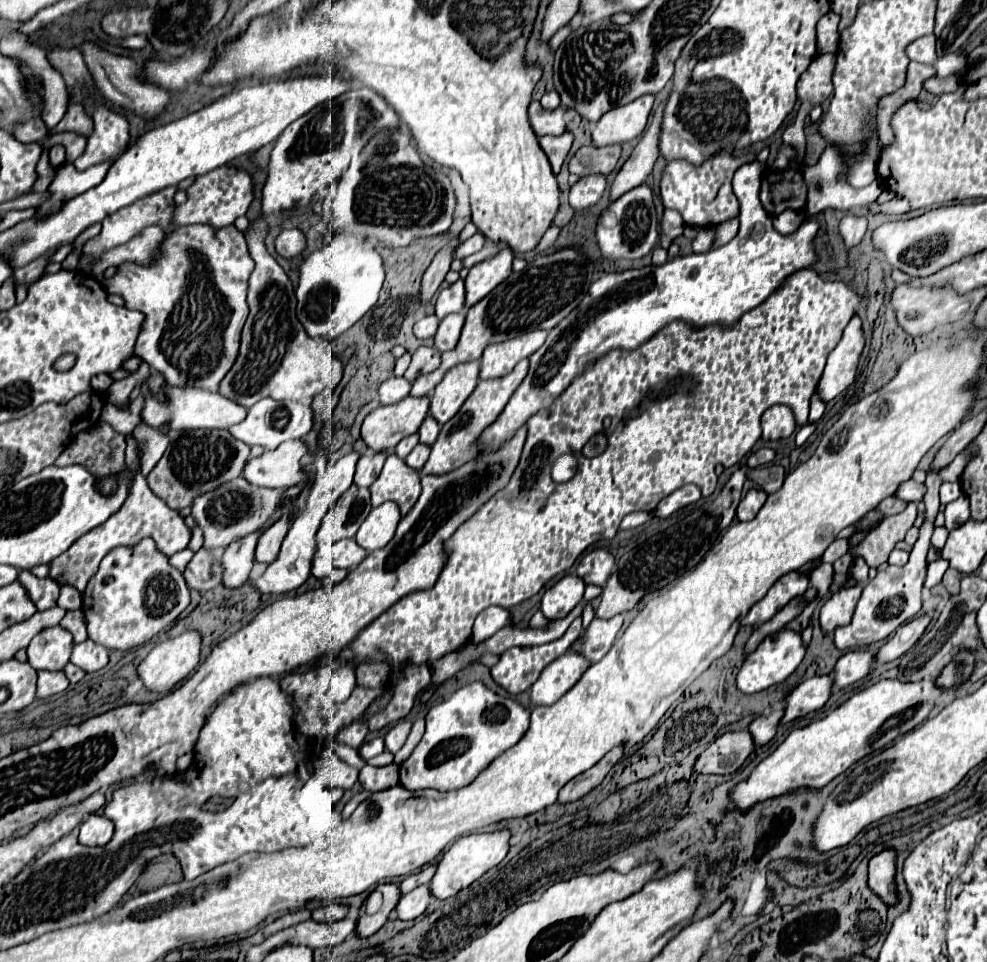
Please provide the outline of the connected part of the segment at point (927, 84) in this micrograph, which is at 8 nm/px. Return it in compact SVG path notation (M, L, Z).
M955 75L945 77L945 79L941 79L941 77L931 77L931 79L925 79L925 81L923 81L923 89L925 89L927 93L935 95L935 97L939 97L939 95L943 95L943 93L951 93L951 91L955 91L957 87L959 87L959 79L957 79Z

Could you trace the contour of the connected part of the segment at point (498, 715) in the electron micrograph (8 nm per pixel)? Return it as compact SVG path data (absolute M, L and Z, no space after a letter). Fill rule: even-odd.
M469 683L461 689L457 689L449 699L429 709L425 717L425 735L419 741L419 745L413 749L409 759L405 759L399 765L399 783L401 787L409 791L419 789L437 789L437 791L455 791L459 787L465 787L475 781L475 777L489 767L497 759L497 755L505 753L509 747L513 747L529 729L529 713L525 707L521 707L517 701L509 697L501 697L493 691L489 691L483 683Z

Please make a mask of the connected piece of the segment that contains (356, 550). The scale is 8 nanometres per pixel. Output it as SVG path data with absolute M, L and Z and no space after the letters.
M347 539L347 541L341 541L341 543L335 543L333 545L333 567L337 569L351 569L351 567L357 567L363 559L365 559L367 551L363 551L355 539Z

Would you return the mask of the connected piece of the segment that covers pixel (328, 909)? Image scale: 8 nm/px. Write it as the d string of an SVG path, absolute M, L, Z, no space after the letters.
M329 903L325 907L319 907L313 911L311 919L317 921L317 923L333 923L333 921L339 921L347 915L347 907L345 905L339 905L339 903Z

